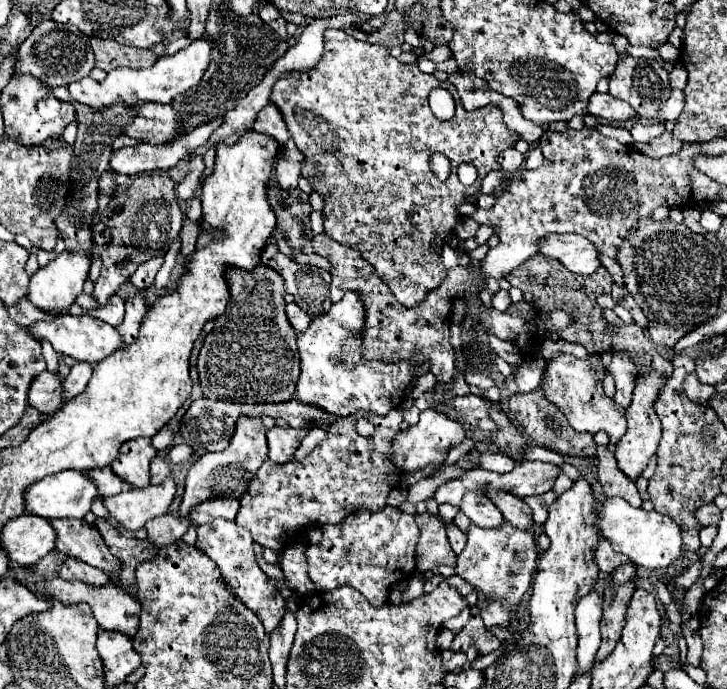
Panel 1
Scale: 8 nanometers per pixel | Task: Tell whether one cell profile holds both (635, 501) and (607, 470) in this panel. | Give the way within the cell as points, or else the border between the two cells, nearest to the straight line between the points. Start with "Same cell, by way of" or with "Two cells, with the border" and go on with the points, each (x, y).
Same cell, by way of (624, 482)

